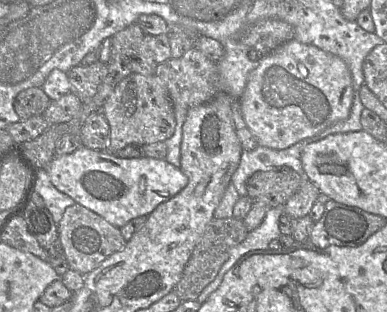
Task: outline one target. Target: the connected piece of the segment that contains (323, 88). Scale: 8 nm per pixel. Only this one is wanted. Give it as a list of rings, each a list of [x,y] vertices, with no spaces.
[[[293,39],[263,55],[258,67],[248,76],[244,92],[239,98],[239,105],[244,121],[256,138],[258,146],[281,150],[317,136],[336,122],[347,119],[353,98],[352,76],[340,57]]]

